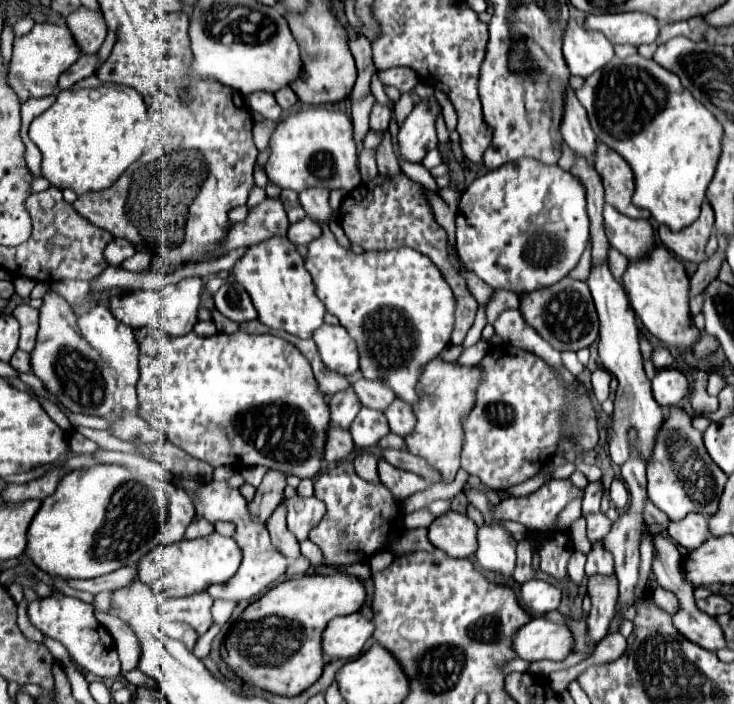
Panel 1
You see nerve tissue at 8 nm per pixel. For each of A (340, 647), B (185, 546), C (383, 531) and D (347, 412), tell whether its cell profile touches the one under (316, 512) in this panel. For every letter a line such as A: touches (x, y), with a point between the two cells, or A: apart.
A: apart
B: apart
C: touches (322, 517)
D: apart

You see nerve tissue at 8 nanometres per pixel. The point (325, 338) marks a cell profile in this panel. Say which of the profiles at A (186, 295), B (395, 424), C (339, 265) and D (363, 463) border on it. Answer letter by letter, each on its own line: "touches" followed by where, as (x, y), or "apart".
A: apart
B: apart
C: touches (355, 343)
D: apart

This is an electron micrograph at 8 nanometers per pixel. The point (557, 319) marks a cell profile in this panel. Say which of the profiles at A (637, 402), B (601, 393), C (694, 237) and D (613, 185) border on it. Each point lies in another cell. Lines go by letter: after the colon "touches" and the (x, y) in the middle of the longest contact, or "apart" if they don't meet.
A: touches (595, 308)
B: apart
C: apart
D: apart

